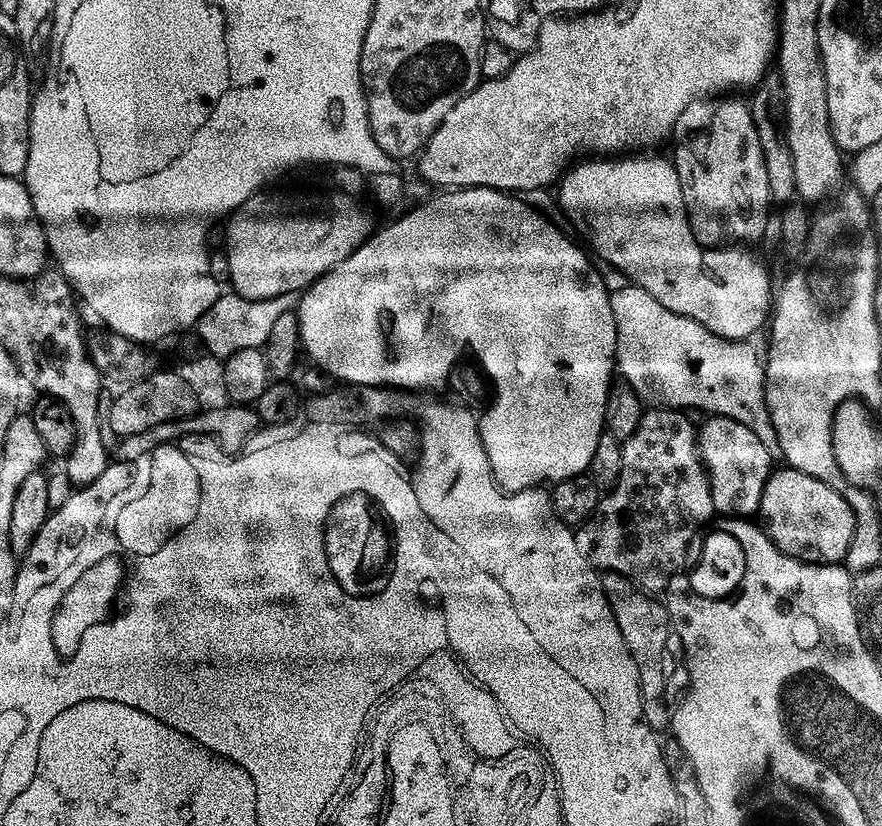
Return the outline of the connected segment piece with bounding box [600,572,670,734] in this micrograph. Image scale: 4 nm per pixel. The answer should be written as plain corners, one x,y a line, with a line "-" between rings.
604,572
600,576
600,585
606,598
610,610
614,614
614,618
618,622
618,630
622,634
625,644
628,646
628,653
636,659
636,669
640,675
640,701
644,704
644,720
652,727
652,731
657,734
667,733
670,728
670,708
664,705
664,664
660,659
664,656
664,648
658,641
652,640
652,631
656,628
660,616
662,620
662,612
659,607
655,608
651,604
649,597
641,592
631,580
618,574
617,572

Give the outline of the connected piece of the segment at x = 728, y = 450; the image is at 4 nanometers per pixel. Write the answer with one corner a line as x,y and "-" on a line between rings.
715,414
705,420
708,421
699,425
696,433
696,446
700,449
700,461
708,474
713,509
728,518
748,518
759,513
762,490
774,471
773,453
762,446
758,434
742,426
742,422

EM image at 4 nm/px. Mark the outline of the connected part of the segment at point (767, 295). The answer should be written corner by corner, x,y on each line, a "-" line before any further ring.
616,154
616,155
613,155
611,158
584,158
584,159
581,159
579,162
576,162
576,163
581,162
581,164
573,163
571,167
569,167
567,171
565,171
563,175
559,177
559,180
558,180
558,185
560,184
561,210
564,211
566,215
568,215
569,222
572,223
573,226
576,227
577,230
580,231
581,234
584,235
586,239
588,239
589,245
587,244
587,247
589,249
591,249
590,247
592,247
593,250
596,251
597,254
600,255
601,258
604,259
605,262
608,263
610,267
617,268
617,270
620,271
621,274
624,276
629,276
629,278
627,279
631,281
633,285
641,287
642,290
646,290
646,293
652,295
655,299
657,299
658,302
662,304
662,306
666,306
666,308
670,311
673,311
674,314
684,315
686,318
693,319
694,322
701,323
702,326
706,328
706,330
712,331
714,334
721,336
724,339
747,341
749,338
752,338
752,335
754,335
755,332
758,331
759,328
763,326
763,324
765,327
765,324
767,323
767,320
769,319
769,316
771,315
771,312
772,312
774,288
773,288
773,285
772,285
772,288
770,286
770,278
768,276
767,270
764,268
761,260
758,257
754,256
750,251
744,249
747,247
722,244
722,245
719,245
717,248
701,248
701,245
698,243
696,236
692,232
691,224
688,223
688,212
686,211
686,209
684,209
684,199
682,198
682,186
678,182
678,174
676,173
676,165
672,163
671,159
664,157
664,160
663,160
663,158
660,156
648,156
648,155
652,155
652,154

